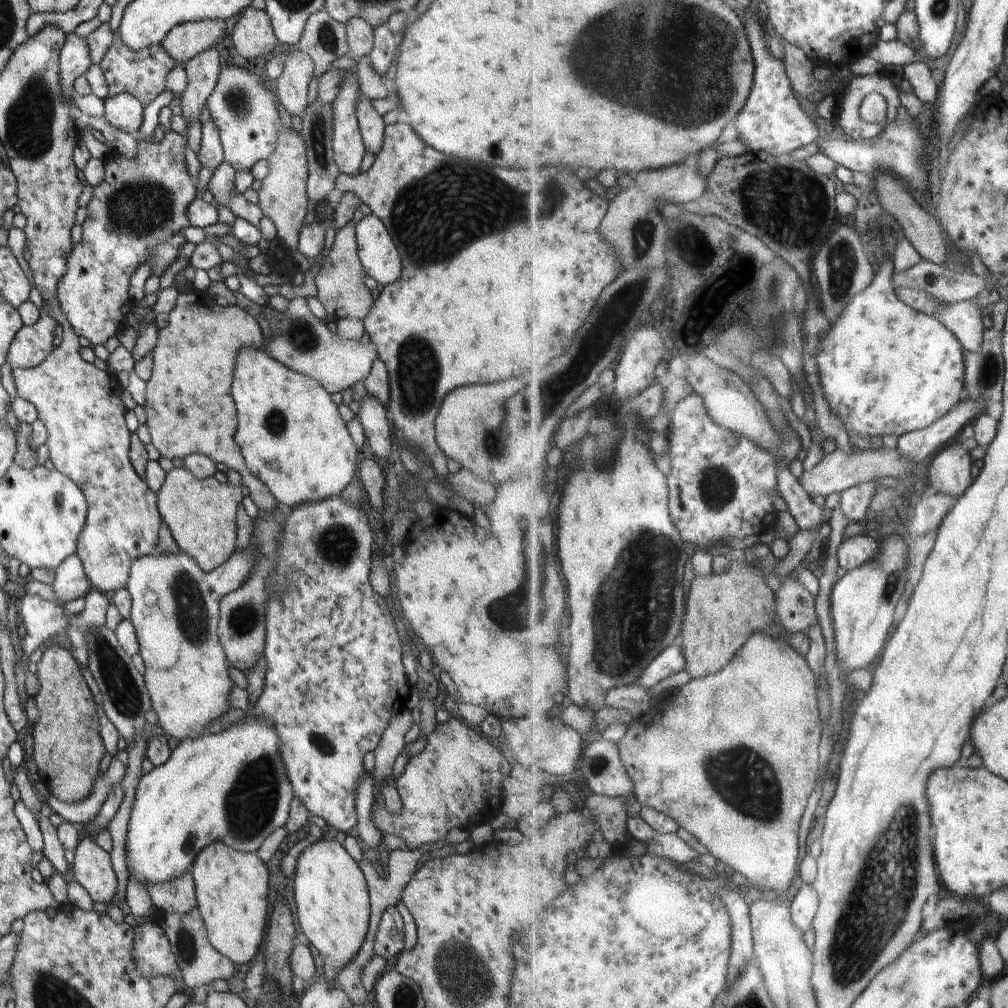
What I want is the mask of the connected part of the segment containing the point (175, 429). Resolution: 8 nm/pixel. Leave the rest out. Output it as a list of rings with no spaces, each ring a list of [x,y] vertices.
[[[182,293],[178,295],[176,306],[169,314],[168,325],[158,330],[158,340],[152,351],[152,375],[146,383],[146,428],[151,436],[151,443],[160,456],[168,460],[178,460],[192,453],[208,456],[214,464],[222,463],[240,473],[241,482],[250,489],[249,497],[258,508],[264,512],[272,512],[278,508],[278,502],[258,480],[258,476],[250,474],[244,462],[240,447],[234,436],[238,426],[234,399],[230,396],[236,356],[242,348],[257,347],[258,350],[266,342],[262,329],[256,318],[239,306],[223,307],[216,303],[214,297],[208,293],[198,293],[195,302],[182,302]]]

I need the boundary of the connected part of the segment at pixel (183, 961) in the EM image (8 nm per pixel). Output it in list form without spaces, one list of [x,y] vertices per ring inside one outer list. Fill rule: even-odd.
[[[197,907],[192,908],[190,912],[182,912],[182,914],[178,912],[166,914],[162,928],[168,937],[174,960],[180,968],[186,986],[204,988],[205,985],[212,985],[216,979],[228,981],[234,976],[236,965],[210,944],[206,927]]]

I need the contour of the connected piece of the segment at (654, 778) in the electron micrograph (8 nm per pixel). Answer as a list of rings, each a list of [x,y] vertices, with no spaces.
[[[788,576],[787,579],[775,581],[777,593],[777,614],[785,629],[782,638],[772,638],[770,634],[753,636],[741,651],[733,658],[733,662],[724,670],[702,678],[692,680],[680,688],[679,695],[674,695],[670,704],[658,702],[656,708],[649,708],[644,717],[633,720],[631,727],[621,740],[617,742],[621,749],[622,760],[629,768],[633,777],[635,796],[644,807],[652,807],[675,818],[679,826],[685,828],[698,838],[715,857],[732,866],[737,872],[749,879],[753,887],[762,890],[774,890],[785,893],[794,886],[800,874],[800,826],[806,814],[808,800],[816,790],[818,772],[820,772],[820,744],[822,744],[822,725],[820,712],[820,698],[818,698],[818,676],[810,666],[807,656],[800,654],[797,648],[790,646],[786,637],[788,633],[798,633],[800,629],[809,629],[819,623],[817,598],[812,589],[806,588],[797,576]]]

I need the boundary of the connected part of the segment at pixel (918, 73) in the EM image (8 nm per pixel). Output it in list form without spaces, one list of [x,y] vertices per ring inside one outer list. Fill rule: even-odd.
[[[915,62],[904,66],[904,78],[914,86],[914,93],[924,103],[933,105],[938,102],[940,96],[939,76],[925,62]]]

